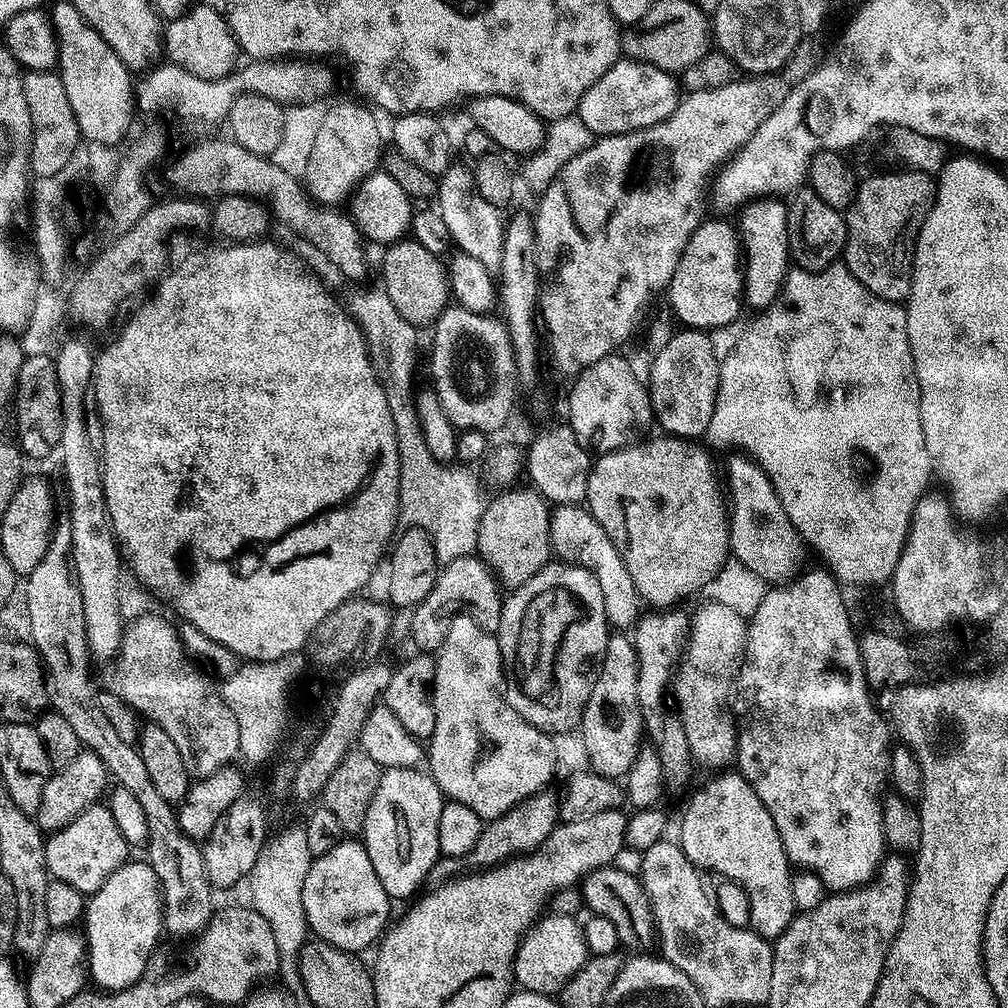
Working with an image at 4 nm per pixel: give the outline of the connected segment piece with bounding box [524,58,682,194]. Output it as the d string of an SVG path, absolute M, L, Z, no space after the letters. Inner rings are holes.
M617 60L614 66L610 66L610 70L606 70L606 74L602 74L602 78L598 78L598 82L594 82L594 86L590 86L590 90L586 90L578 115L564 116L561 120L553 120L547 125L544 144L525 159L528 160L524 164L525 182L533 188L533 193L543 192L550 186L558 170L562 170L562 166L570 162L570 158L582 154L582 150L593 144L592 132L596 132L597 137L617 136L623 132L649 128L660 120L668 119L681 99L682 92L673 73L658 70L658 66L650 66L641 60Z

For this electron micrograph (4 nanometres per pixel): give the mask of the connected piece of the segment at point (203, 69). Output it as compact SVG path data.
M207 2L189 7L188 11L177 20L169 20L162 28L162 52L171 63L185 68L199 79L216 80L228 76L237 67L236 56L241 55L230 26L218 10L211 8Z

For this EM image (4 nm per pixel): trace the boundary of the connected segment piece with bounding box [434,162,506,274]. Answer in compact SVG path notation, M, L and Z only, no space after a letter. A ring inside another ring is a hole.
M453 162L438 177L434 204L446 222L453 245L463 255L478 258L478 262L482 262L482 266L486 266L493 274L499 273L506 220L501 209L495 208L490 202L486 202L486 198L482 198L482 194L478 194L472 169L467 163L464 165Z

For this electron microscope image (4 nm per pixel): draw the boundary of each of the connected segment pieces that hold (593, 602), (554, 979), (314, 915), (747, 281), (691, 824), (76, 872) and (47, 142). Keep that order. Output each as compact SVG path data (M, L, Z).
M549 562L525 584L511 589L509 596L512 597L503 601L500 624L494 633L500 647L500 666L504 669L503 689L508 704L514 706L526 722L543 732L555 734L579 729L584 707L592 693L592 680L587 676L588 663L603 653L610 635L602 589L597 578L578 564Z
M548 914L537 920L522 937L512 964L512 974L523 991L552 996L577 976L580 969L585 967L587 960L584 959L589 959L589 956L581 921L574 916Z
M345 838L338 846L334 846L334 850L326 850L326 854L315 857L302 886L302 906L306 910L309 929L319 939L353 954L363 953L363 948L371 949L384 935L390 924L388 904L390 897L386 890L382 890L378 874L374 874L370 854L366 854L363 843L356 838Z
M761 198L746 204L739 216L738 235L742 245L744 300L752 310L763 310L780 295L790 271L788 205L780 198Z
M728 770L716 774L705 788L700 788L692 796L684 817L680 820L680 849L690 858L690 862L705 873L717 872L724 881L714 888L714 899L720 912L728 921L739 928L748 928L772 942L781 936L786 926L797 915L792 893L793 869L788 863L788 855L782 846L782 838L778 834L778 826L774 826L774 818L770 818L770 810L762 806L762 798L752 785L744 781L739 771Z
M97 802L90 805L70 826L51 833L45 839L44 853L48 875L53 880L70 882L74 890L91 894L96 892L129 859L130 845L122 838L118 825L114 822L114 814L110 814L107 803Z
M59 71L30 72L21 75L22 94L26 96L26 110L32 123L32 138L28 146L28 167L33 177L56 176L68 162L71 154L82 144L78 122L70 101L66 99L66 86L62 86Z

